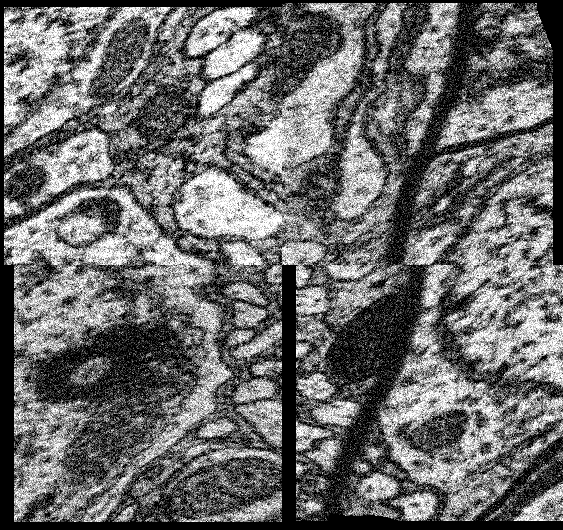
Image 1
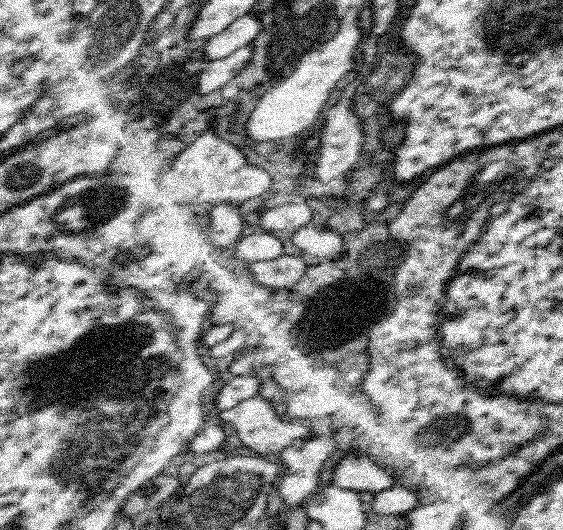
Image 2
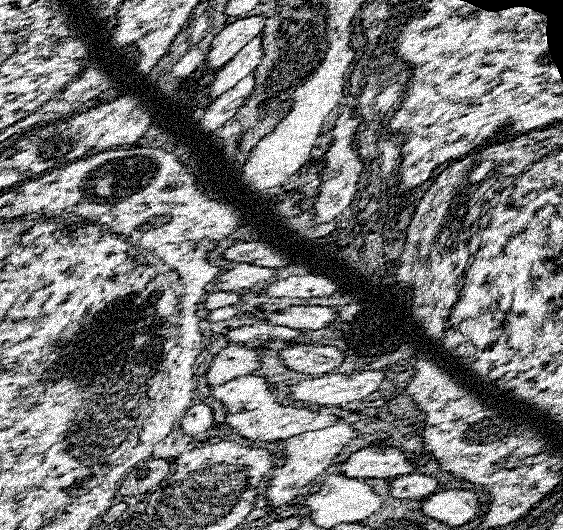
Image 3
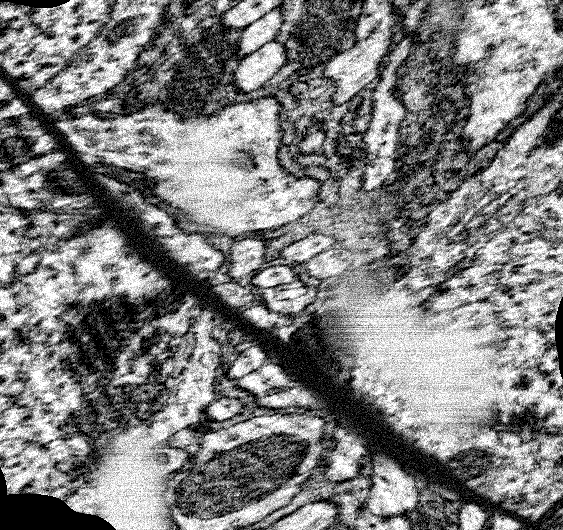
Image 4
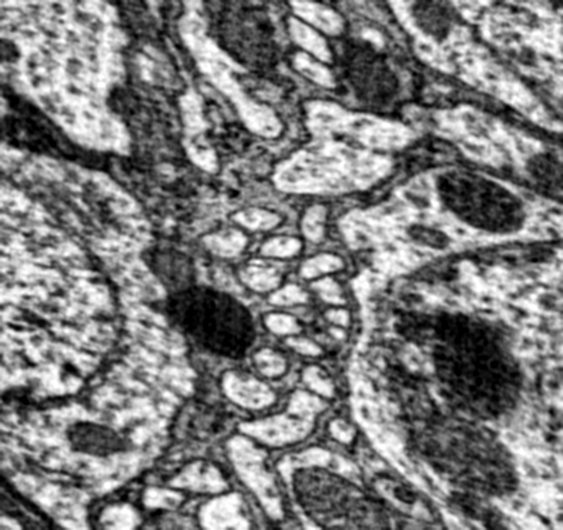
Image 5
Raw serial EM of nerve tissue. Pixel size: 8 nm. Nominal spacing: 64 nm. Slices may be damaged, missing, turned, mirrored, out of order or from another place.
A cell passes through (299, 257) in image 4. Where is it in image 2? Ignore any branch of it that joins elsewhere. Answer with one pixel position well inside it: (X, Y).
(284, 217)

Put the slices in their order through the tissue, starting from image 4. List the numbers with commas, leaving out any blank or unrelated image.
4, 5, 3, 2, 1

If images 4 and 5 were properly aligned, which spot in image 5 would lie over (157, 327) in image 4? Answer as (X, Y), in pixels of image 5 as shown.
(407, 339)

